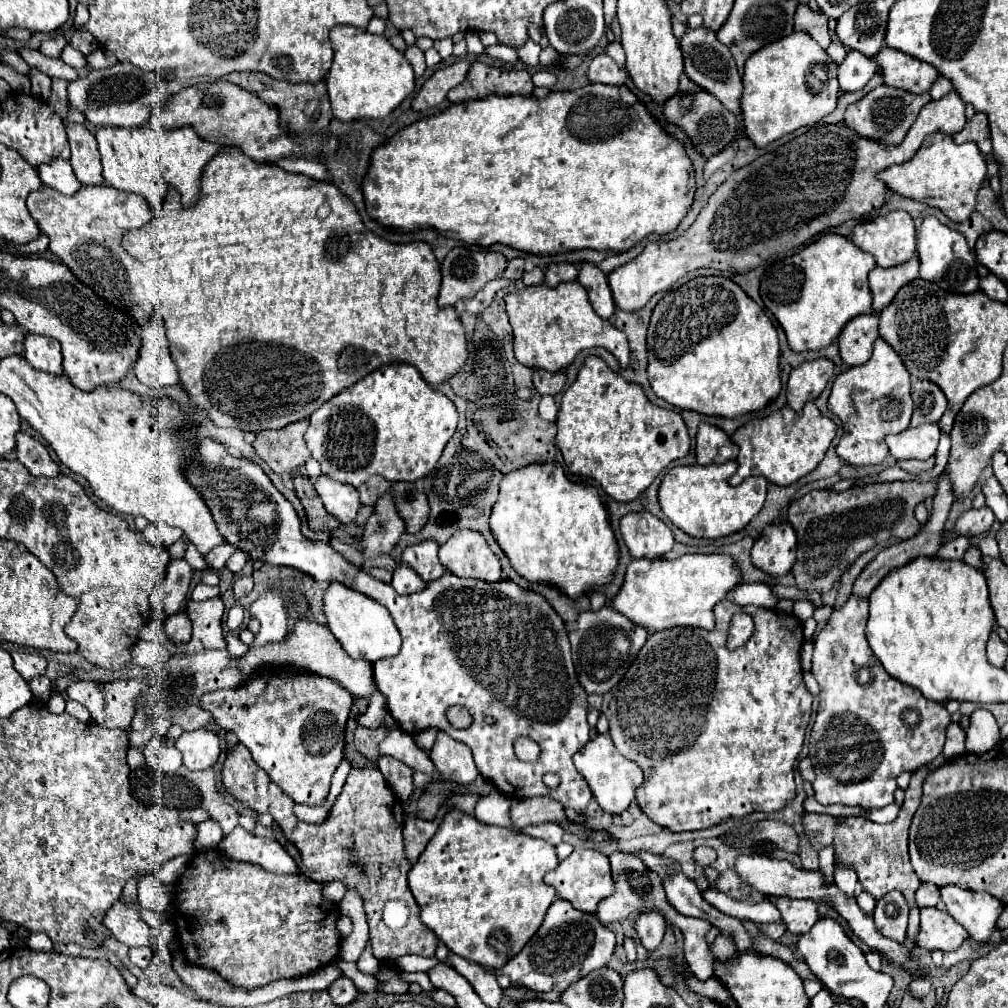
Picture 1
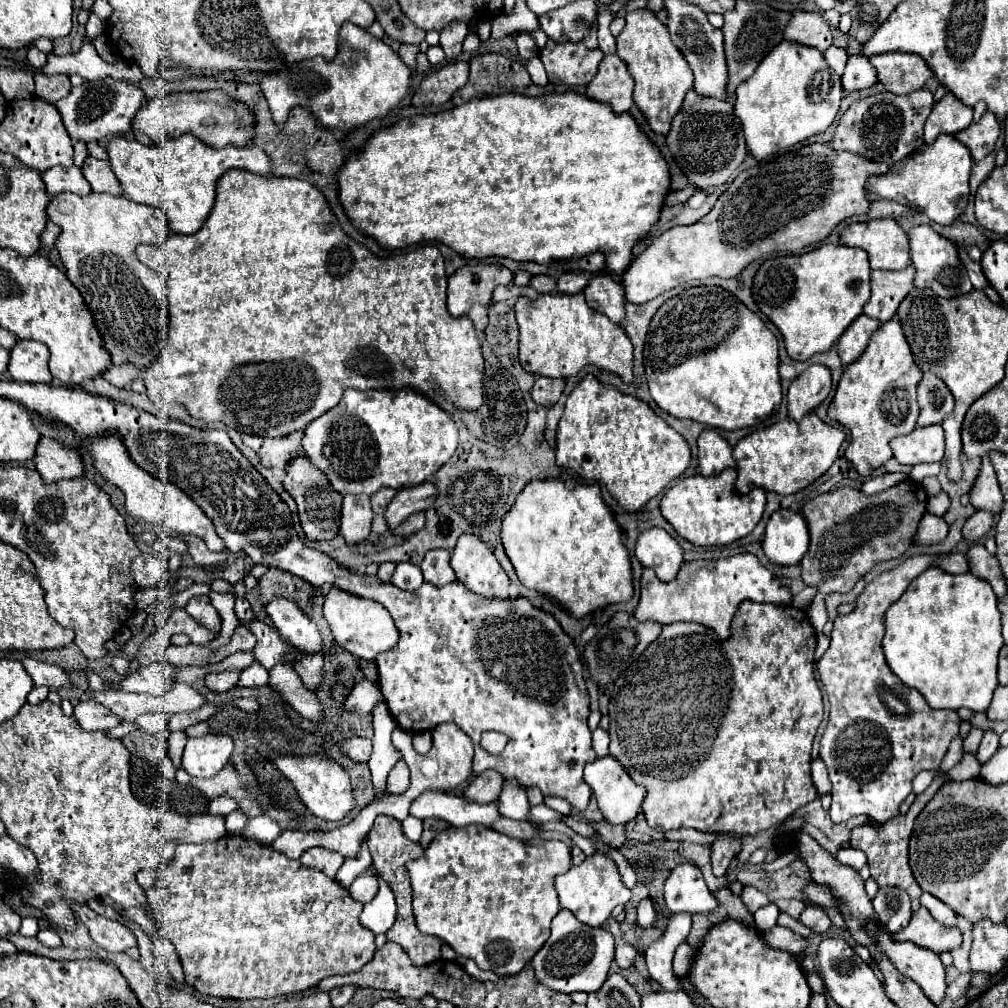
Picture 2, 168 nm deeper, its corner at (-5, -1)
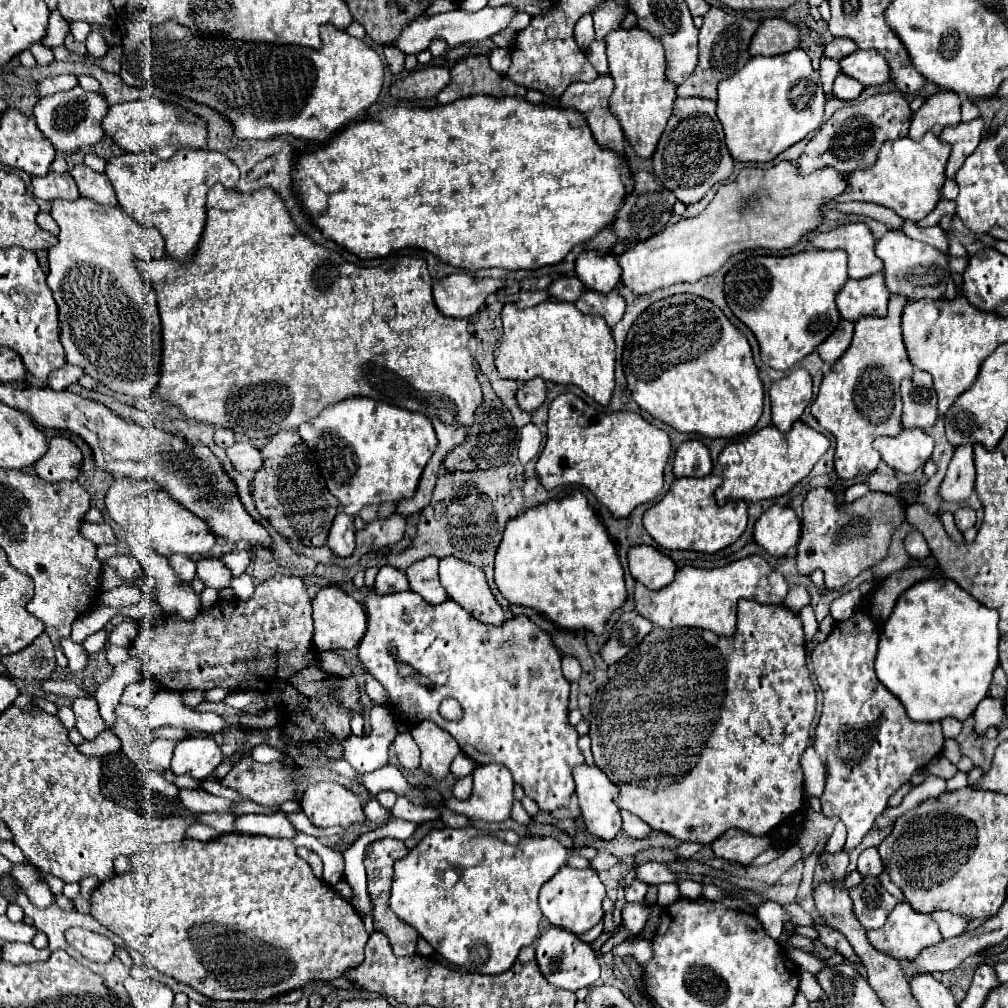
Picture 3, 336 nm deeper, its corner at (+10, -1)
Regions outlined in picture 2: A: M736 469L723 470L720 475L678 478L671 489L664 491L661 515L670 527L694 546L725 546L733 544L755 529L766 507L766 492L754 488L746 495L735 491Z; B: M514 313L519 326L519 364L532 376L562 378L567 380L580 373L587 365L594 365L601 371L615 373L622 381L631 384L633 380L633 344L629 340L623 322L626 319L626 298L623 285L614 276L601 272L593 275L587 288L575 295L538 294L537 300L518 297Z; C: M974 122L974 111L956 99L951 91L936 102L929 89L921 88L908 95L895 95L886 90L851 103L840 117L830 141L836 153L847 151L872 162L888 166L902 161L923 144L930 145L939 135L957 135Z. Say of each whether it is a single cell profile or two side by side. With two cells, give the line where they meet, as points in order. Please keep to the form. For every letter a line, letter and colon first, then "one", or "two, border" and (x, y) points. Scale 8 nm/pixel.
A: one
B: two, border (582, 291), (584, 300), (593, 309), (602, 312), (615, 323), (622, 325)
C: two, border (936, 102), (932, 105), (923, 125), (923, 140), (925, 143)

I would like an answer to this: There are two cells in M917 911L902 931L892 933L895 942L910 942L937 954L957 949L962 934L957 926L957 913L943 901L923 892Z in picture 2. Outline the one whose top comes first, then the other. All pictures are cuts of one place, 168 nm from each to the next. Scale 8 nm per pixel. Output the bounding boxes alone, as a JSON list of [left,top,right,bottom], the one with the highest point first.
[[920,892,957,927],[892,906,962,954]]

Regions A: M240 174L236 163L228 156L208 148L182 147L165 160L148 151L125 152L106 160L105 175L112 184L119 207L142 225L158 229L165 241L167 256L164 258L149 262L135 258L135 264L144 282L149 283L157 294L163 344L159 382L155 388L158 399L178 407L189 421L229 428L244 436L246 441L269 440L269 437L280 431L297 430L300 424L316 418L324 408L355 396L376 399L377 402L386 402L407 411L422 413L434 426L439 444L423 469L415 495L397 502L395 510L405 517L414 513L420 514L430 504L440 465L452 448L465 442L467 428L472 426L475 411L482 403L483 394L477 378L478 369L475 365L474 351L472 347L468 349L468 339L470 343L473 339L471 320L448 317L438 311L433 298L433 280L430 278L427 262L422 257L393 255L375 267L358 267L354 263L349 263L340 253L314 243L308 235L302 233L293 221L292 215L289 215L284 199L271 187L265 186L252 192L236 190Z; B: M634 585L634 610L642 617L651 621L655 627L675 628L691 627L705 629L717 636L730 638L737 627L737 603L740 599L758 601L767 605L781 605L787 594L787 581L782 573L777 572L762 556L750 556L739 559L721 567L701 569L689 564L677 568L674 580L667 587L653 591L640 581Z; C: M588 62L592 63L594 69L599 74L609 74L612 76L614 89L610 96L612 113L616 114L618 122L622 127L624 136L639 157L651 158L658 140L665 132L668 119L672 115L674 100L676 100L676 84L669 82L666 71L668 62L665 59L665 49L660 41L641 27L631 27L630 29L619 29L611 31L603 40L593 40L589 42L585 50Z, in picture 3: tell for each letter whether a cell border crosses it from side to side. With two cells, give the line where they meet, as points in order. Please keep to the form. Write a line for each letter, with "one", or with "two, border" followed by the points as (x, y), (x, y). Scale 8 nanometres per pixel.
A: two, border (234, 188), (218, 182), (207, 191), (206, 215), (195, 251), (183, 261), (167, 256)
B: one
C: two, border (603, 39), (606, 56), (609, 73)

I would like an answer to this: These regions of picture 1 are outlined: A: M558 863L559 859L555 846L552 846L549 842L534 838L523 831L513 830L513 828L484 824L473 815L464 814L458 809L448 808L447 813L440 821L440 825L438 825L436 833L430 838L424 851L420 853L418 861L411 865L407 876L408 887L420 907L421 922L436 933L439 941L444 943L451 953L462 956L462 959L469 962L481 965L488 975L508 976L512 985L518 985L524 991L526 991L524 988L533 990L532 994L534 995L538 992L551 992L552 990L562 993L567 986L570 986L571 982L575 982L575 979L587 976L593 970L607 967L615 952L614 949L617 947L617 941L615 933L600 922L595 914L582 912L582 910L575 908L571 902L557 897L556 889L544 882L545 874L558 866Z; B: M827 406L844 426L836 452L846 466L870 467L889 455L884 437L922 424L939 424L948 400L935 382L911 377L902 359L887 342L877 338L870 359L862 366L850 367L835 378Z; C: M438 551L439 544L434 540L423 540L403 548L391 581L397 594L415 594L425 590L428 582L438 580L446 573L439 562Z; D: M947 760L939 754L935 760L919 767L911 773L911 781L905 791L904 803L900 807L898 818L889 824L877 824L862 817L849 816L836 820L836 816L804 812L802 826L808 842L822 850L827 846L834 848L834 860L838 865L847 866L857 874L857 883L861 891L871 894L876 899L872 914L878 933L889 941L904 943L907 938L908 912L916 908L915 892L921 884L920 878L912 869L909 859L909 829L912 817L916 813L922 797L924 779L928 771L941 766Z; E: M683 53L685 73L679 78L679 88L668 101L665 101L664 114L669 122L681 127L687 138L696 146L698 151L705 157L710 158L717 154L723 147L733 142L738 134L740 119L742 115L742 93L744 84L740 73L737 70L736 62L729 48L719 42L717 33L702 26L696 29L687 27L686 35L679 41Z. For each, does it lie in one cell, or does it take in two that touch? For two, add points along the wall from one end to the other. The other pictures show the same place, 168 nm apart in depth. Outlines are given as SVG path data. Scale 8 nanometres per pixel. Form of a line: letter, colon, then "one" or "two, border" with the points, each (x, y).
A: two, border (557, 898), (547, 908), (539, 927), (533, 935), (510, 959), (499, 968), (483, 967)
B: two, border (911, 377), (912, 402), (911, 426)
C: two, border (399, 564), (407, 565), (427, 582)
D: two, border (876, 900), (880, 899), (888, 891), (896, 889), (910, 908)
E: two, border (684, 73), (708, 90), (739, 120)

